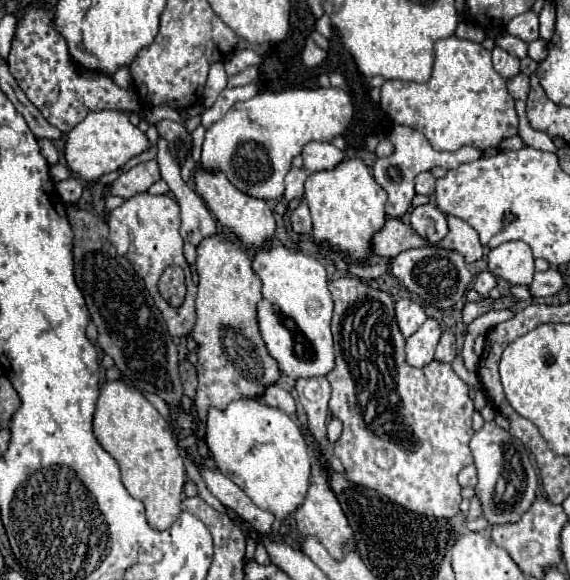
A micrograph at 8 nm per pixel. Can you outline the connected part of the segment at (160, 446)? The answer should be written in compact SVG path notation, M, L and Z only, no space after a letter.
M108 381L98 397L94 413L94 435L98 443L118 461L122 483L128 493L146 507L148 525L156 531L170 529L180 515L182 487L186 479L184 459L164 417L150 401L122 381Z

